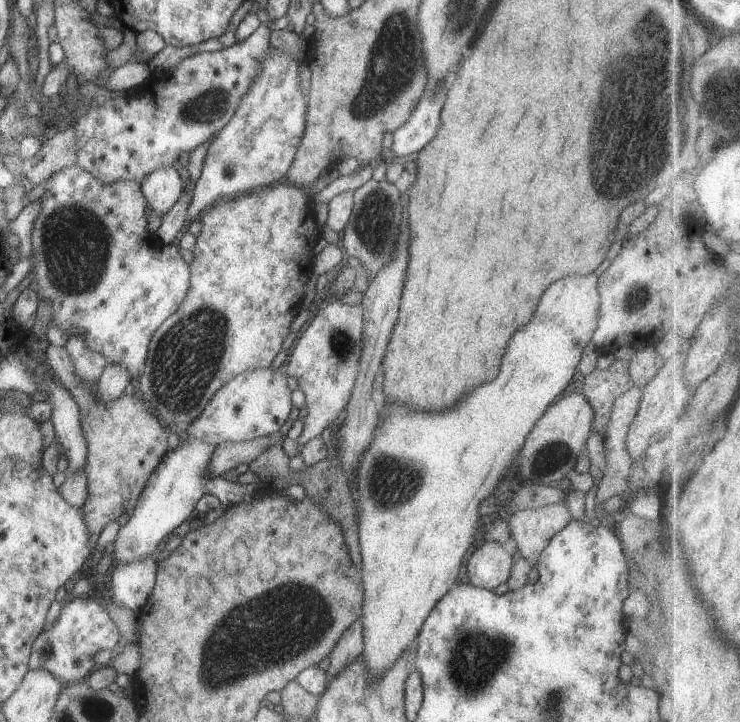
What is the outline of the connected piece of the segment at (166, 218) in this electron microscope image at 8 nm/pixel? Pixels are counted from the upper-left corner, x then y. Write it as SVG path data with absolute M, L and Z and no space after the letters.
M190 178L184 186L178 202L165 215L161 215L161 225L155 235L163 244L170 245L176 242L189 223L187 210L193 197L190 188L195 187L195 182Z

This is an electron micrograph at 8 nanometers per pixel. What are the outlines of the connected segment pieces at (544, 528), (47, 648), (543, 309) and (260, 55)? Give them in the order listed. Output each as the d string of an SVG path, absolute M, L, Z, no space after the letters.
M554 503L537 509L516 510L507 519L512 540L516 542L521 558L534 567L540 562L539 556L550 539L573 516L564 503Z
M89 596L67 598L57 621L50 626L45 626L32 643L29 670L47 670L64 685L78 683L79 678L97 667L92 656L100 650L110 650L114 653L114 647L118 644L120 636L116 623L98 601Z
M589 274L589 275L586 275L586 276L568 276L568 278L564 278L564 280L558 280L558 282L554 282L554 284L552 284L552 286L548 286L548 288L546 288L546 294L544 294L544 296L542 296L542 304L540 304L540 306L538 306L538 310L536 310L536 320L540 320L540 322L532 322L532 324L528 324L528 326L526 326L526 328L520 328L520 330L518 330L518 331L516 331L516 334L514 334L514 335L513 335L513 336L512 336L512 338L511 338L511 339L510 339L510 340L509 340L509 341L508 341L508 346L507 346L507 348L506 348L506 352L505 352L505 354L504 354L504 356L503 356L503 357L502 357L502 360L501 360L501 369L500 369L500 372L498 372L498 376L496 376L496 378L494 378L494 380L490 380L490 382L486 382L486 384L482 384L482 386L478 386L478 390L474 390L474 392L470 392L470 394L468 394L468 396L464 396L464 398L462 398L462 402L458 402L458 404L454 404L454 408L448 408L448 410L444 410L444 412L438 412L438 414L436 414L436 412L430 412L430 414L428 414L428 412L422 412L422 410L417 410L417 411L413 411L413 408L412 408L412 407L411 407L411 406L410 406L410 405L401 405L401 404L400 404L400 403L394 403L394 404L393 404L393 405L391 405L391 404L390 404L390 403L388 403L388 404L387 404L387 405L384 405L384 402L382 402L382 404L381 404L381 405L380 405L380 416L379 416L379 419L378 419L378 422L377 422L377 425L376 425L376 426L375 426L375 427L374 427L374 430L373 430L373 439L372 439L372 442L371 442L371 443L370 443L370 444L369 444L369 445L368 445L368 448L367 448L367 449L366 449L366 450L365 450L365 451L364 451L364 452L363 452L363 455L362 455L362 456L361 456L361 461L360 461L360 462L359 462L359 469L358 469L358 470L357 470L357 471L356 471L356 472L355 472L355 476L356 476L356 478L355 478L355 489L354 489L354 490L352 490L352 486L351 486L351 492L352 492L352 494L353 494L353 499L354 499L354 502L355 502L355 506L356 506L356 508L358 508L358 532L359 532L359 545L360 545L360 548L361 548L361 561L362 561L362 566L361 566L361 568L360 568L360 572L361 572L361 579L362 579L362 582L363 582L363 583L362 583L362 588L363 588L363 591L364 591L364 594L363 594L363 597L364 597L364 600L363 600L363 613L362 613L362 614L361 614L361 616L360 616L360 617L361 617L361 619L362 619L362 622L363 622L363 637L364 637L364 640L365 640L365 645L364 645L364 648L363 648L363 653L362 653L362 654L361 654L361 655L362 655L362 656L363 656L363 661L364 661L364 662L365 662L365 665L366 665L366 666L367 666L367 669L368 669L368 670L369 670L369 679L379 679L379 678L380 678L380 677L381 677L381 676L382 676L382 675L385 675L385 672L386 672L386 671L387 671L387 670L388 670L388 669L389 669L389 668L390 668L390 667L391 667L391 666L394 666L394 663L395 663L395 662L396 662L396 661L397 661L397 660L398 660L398 657L399 657L399 656L400 656L400 655L401 655L401 654L402 654L402 653L404 653L404 652L406 652L406 650L408 650L408 648L411 648L411 647L414 647L414 645L415 645L415 644L416 644L416 643L415 643L415 642L416 642L416 639L417 639L417 638L418 638L418 637L419 637L419 632L420 632L420 631L421 631L421 626L422 626L422 625L423 625L423 624L424 624L424 621L425 621L425 620L426 620L426 618L428 618L428 615L429 615L429 614L430 614L430 612L432 612L432 609L433 609L433 608L434 608L434 606L436 606L436 604L438 604L438 601L439 601L439 600L440 600L440 599L441 599L441 598L442 598L442 597L443 597L443 596L444 596L444 595L445 595L445 594L446 594L446 593L447 593L447 592L448 592L448 591L450 591L450 590L451 590L451 589L452 589L452 588L454 588L454 585L455 585L455 583L458 583L458 580L459 580L459 579L458 579L458 576L460 576L460 568L462 568L462 564L464 564L464 560L466 560L466 556L468 556L468 552L470 552L470 548L472 548L472 546L474 546L474 544L476 544L476 538L478 538L478 530L480 530L480 526L482 526L482 525L483 525L483 523L482 523L482 522L480 522L480 504L482 504L482 500L484 500L484 498L486 498L486 496L490 496L490 494L494 494L494 490L496 490L496 486L498 486L498 484L500 484L500 480L502 480L502 478L504 478L504 476L506 476L506 474L508 474L508 470L510 470L510 466L512 466L512 464L514 464L514 460L516 460L516 458L518 458L518 452L520 452L520 448L522 448L522 444L524 444L524 440L526 440L526 436L528 436L528 434L530 434L530 430L532 430L532 426L534 426L534 424L536 424L536 422L538 422L538 418L540 418L540 416L542 416L542 414L544 414L544 413L545 413L545 412L546 412L546 411L547 411L547 410L548 410L548 407L549 407L549 406L550 406L550 405L551 405L551 404L554 404L554 400L556 400L556 398L558 398L558 396L560 396L560 394L562 394L562 392L565 392L565 391L566 391L566 388L567 388L567 387L568 387L568 386L570 386L570 384L571 384L571 380L572 380L572 377L573 377L573 375L574 375L574 374L575 374L575 375L576 375L576 372L577 372L577 366L578 366L578 363L579 363L579 362L580 362L580 359L581 359L581 356L582 356L582 355L583 355L583 352L584 352L584 349L585 349L585 348L586 348L586 347L587 347L587 346L588 346L588 344L591 344L591 342L592 342L592 340L591 340L591 338L592 338L592 337L593 337L593 334L594 334L594 331L595 331L595 330L596 330L596 329L597 329L597 326L598 326L598 325L599 325L599 318L600 318L600 317L601 317L601 312L600 312L600 309L601 309L601 294L600 294L600 293L599 293L599 276L597 276L597 275L596 275L596 274Z
M262 23L248 38L232 46L185 58L172 70L152 72L152 76L141 85L123 92L126 98L116 94L110 100L95 101L75 118L77 165L107 185L114 181L136 181L141 184L158 167L173 165L182 152L192 152L193 148L221 131L234 116L239 102L252 86L267 52L272 48L271 32Z

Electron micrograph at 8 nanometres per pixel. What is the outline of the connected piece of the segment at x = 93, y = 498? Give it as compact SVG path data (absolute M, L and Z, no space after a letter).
M50 344L45 354L47 366L72 394L79 408L81 429L88 451L83 466L87 476L88 496L79 509L85 515L90 544L96 549L99 547L97 540L100 532L122 514L135 509L148 477L168 452L170 428L163 424L142 396L124 394L113 401L101 401L97 397L95 384L85 385L77 377L74 361L65 346Z

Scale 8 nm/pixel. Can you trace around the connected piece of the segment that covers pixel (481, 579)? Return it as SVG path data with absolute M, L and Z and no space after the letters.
M486 541L483 546L476 548L468 560L466 572L468 572L469 582L475 587L482 587L494 590L500 584L504 584L510 578L513 567L512 553L506 551L502 544L496 541Z

